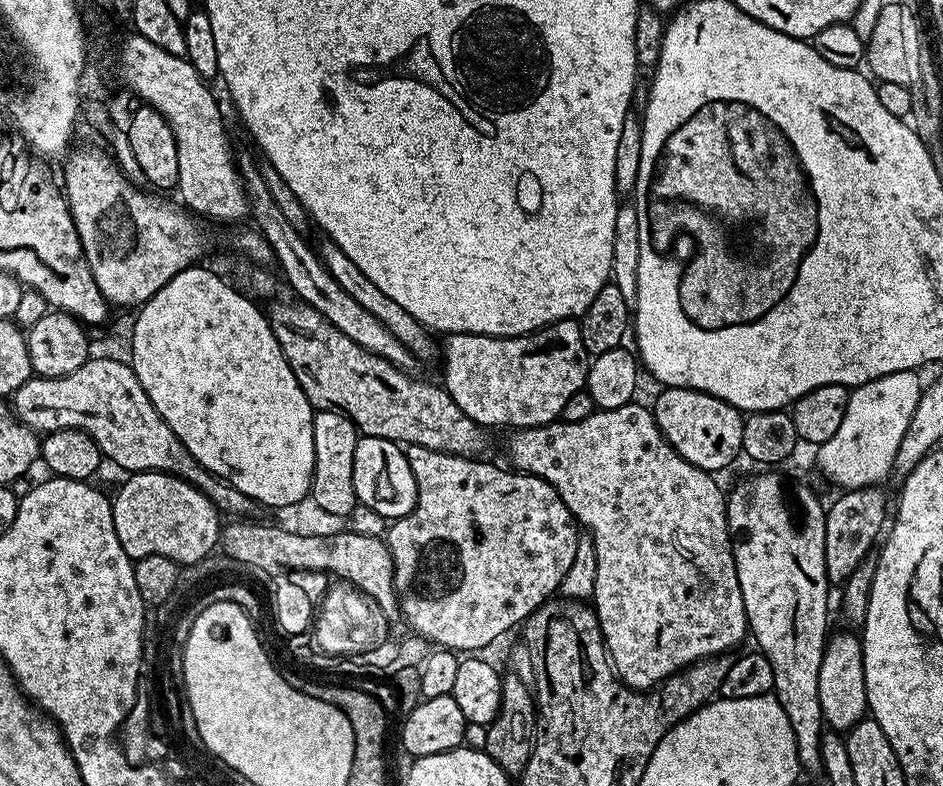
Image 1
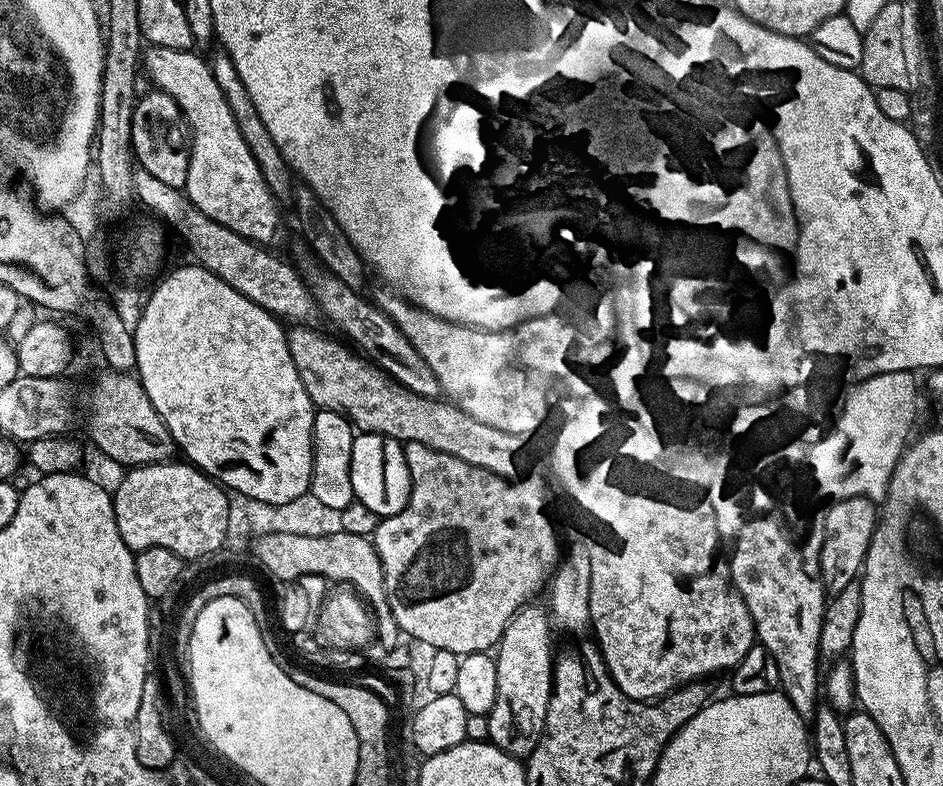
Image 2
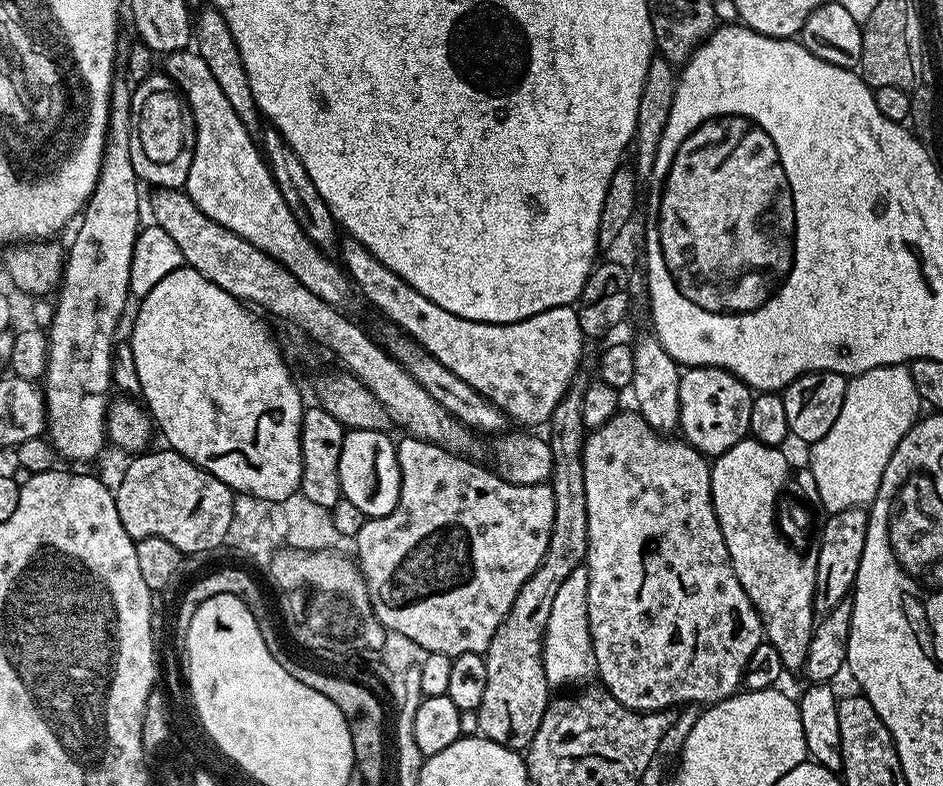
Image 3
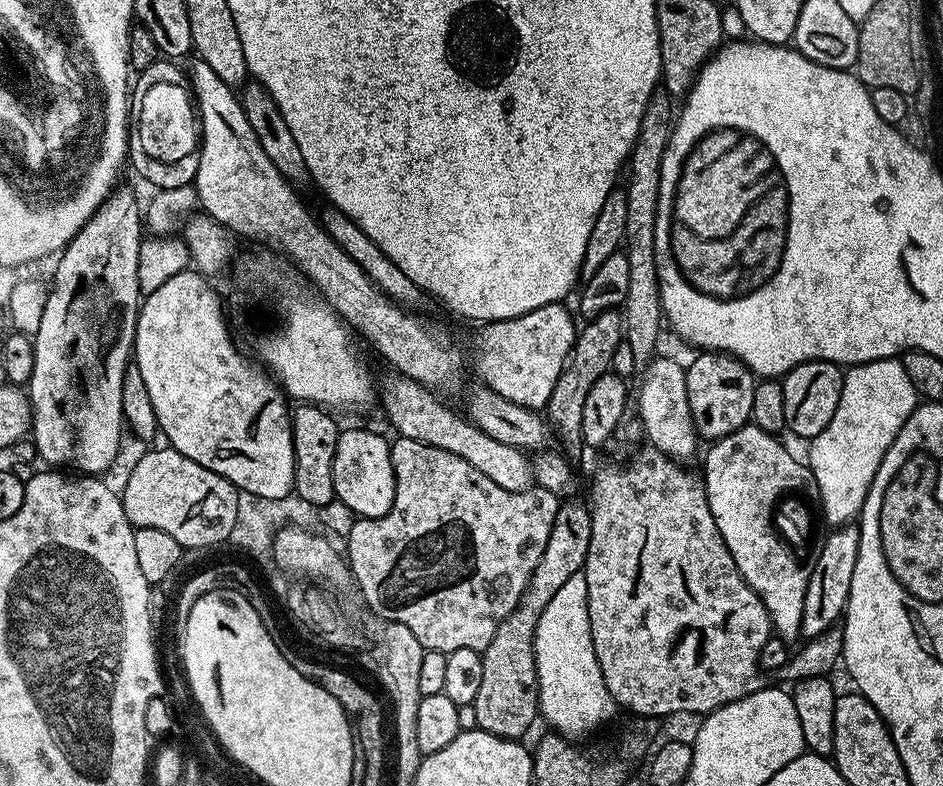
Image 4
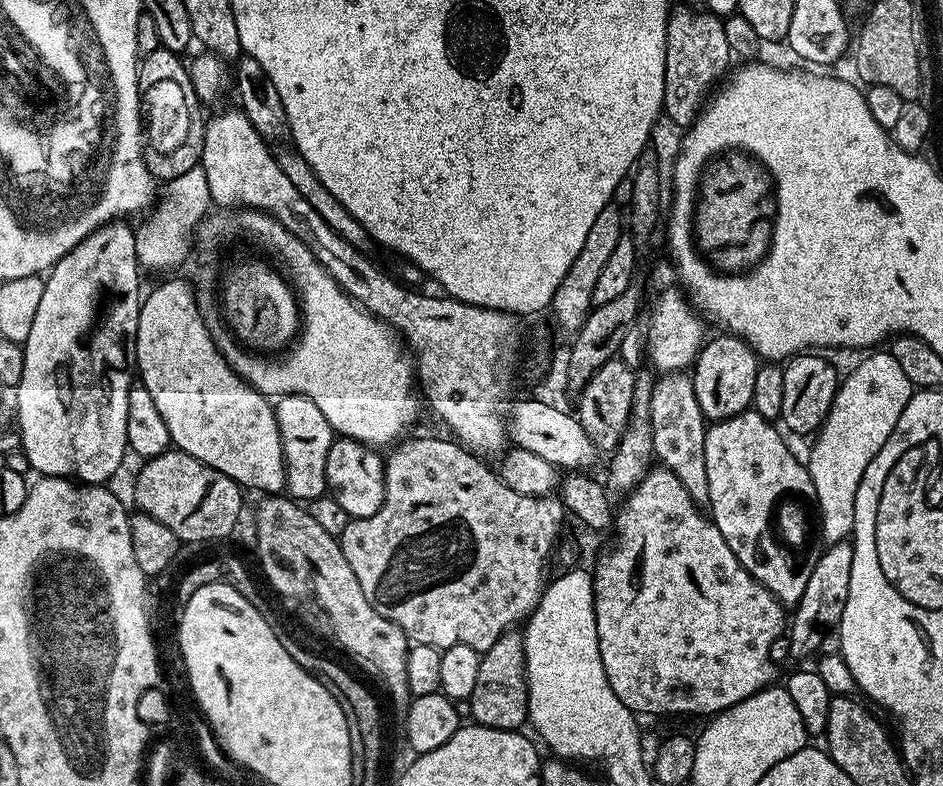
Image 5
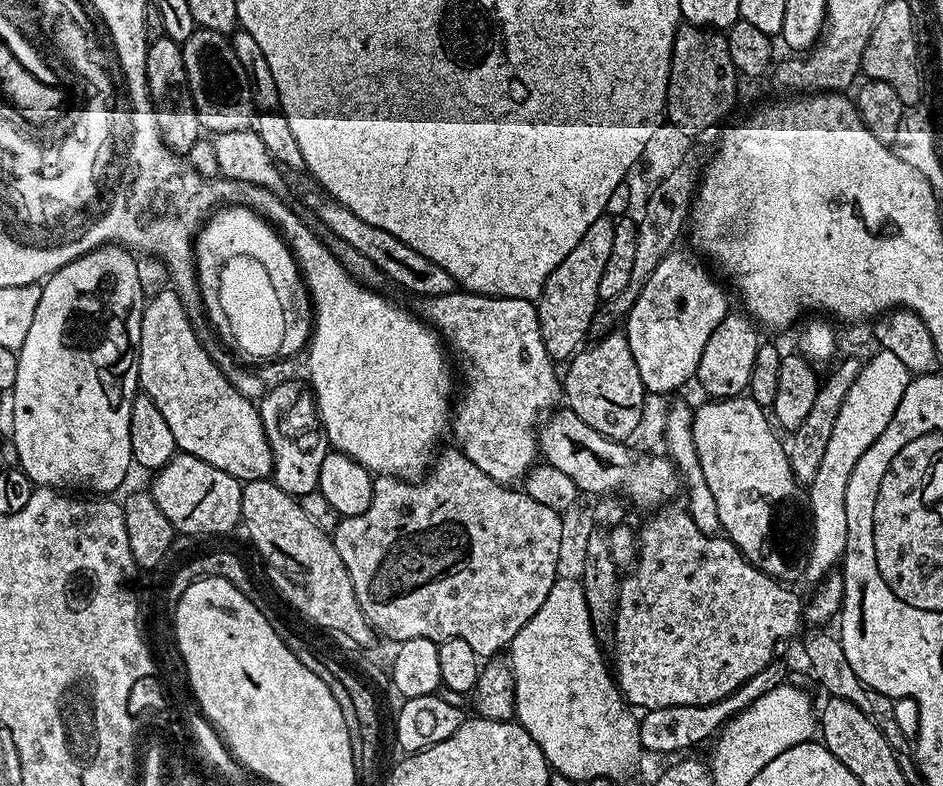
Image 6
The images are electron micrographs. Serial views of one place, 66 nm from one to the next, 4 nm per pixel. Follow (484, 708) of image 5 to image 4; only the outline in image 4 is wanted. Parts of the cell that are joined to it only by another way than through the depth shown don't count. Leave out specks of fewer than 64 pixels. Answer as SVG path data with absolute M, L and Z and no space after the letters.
M568 498L561 503L546 542L542 558L530 578L527 590L518 606L494 630L490 646L482 653L482 686L476 699L476 726L481 732L489 732L507 740L520 740L538 720L540 699L536 693L536 659L534 636L540 615L550 603L550 598L576 572L583 572L588 561L588 547L592 533L592 510L580 498Z

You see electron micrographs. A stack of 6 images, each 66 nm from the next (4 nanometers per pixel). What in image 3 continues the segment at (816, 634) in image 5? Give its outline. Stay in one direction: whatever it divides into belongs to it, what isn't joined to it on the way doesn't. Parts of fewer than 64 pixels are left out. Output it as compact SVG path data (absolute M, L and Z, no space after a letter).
M847 508L831 513L821 525L819 535L818 570L815 572L815 606L817 613L829 612L838 602L847 599L855 587L862 549L866 542L868 513L864 508Z

